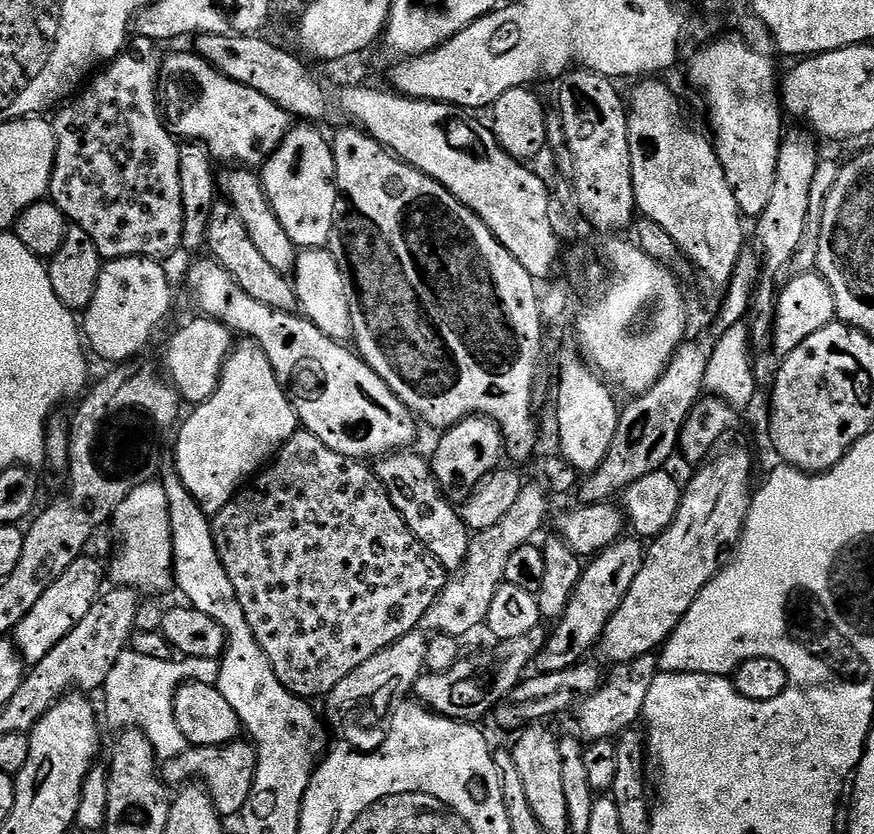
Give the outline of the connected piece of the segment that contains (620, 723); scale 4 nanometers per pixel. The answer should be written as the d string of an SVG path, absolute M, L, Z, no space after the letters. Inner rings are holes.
M655 655L634 658L625 664L615 665L611 671L609 676L607 673L600 688L579 705L580 730L578 732L585 741L612 740L627 728L633 727L643 717L646 694L650 694L650 686L658 675L658 660Z

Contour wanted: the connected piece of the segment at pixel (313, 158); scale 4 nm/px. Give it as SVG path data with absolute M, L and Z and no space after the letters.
M308 122L297 123L288 131L284 140L274 150L274 154L262 166L262 183L264 192L268 196L268 204L272 207L273 214L282 222L282 230L290 234L290 242L297 249L324 248L328 239L332 237L338 219L338 193L336 190L336 171L334 170L334 154L332 145L327 135L319 132L319 127Z

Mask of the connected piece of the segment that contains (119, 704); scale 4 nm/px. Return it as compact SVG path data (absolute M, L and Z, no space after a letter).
M125 650L118 662L114 662L114 670L106 678L102 689L104 708L108 711L108 720L116 730L138 728L150 738L150 746L154 746L157 761L173 760L187 752L190 745L175 721L175 694L188 681L216 685L220 673L219 660L206 658L150 658L146 654L138 654Z

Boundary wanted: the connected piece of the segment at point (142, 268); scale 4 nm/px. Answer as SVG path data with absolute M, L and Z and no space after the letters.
M131 256L105 263L104 269L98 274L94 298L90 298L90 306L82 313L82 336L93 357L101 356L109 360L112 366L123 364L139 357L143 353L140 351L151 342L156 327L172 312L172 284L168 281L167 270L160 264L163 263L151 256Z

